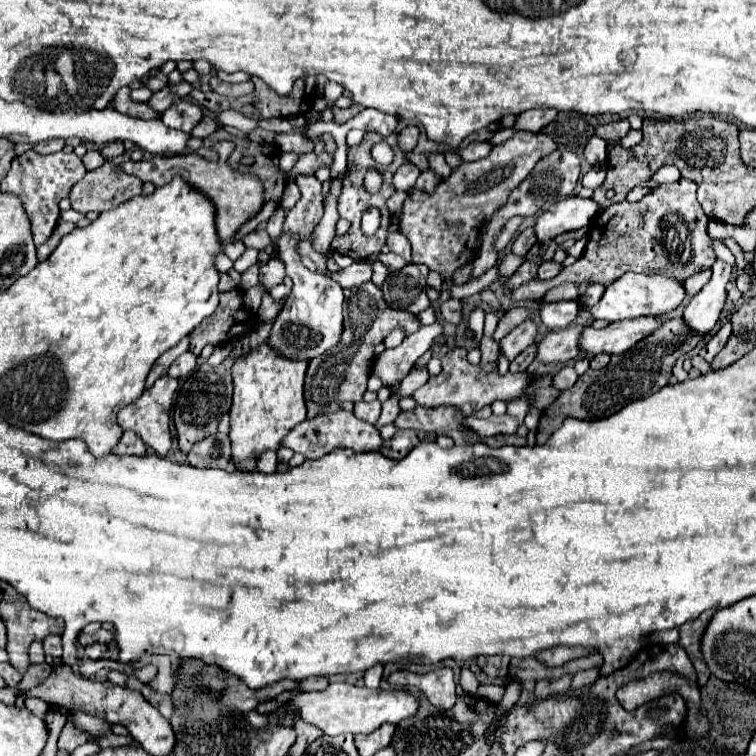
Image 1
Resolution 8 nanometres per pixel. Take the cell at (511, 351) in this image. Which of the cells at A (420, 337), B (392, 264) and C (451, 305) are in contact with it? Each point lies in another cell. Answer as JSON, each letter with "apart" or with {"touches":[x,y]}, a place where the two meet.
{"A":"apart","B":"apart","C":"apart"}

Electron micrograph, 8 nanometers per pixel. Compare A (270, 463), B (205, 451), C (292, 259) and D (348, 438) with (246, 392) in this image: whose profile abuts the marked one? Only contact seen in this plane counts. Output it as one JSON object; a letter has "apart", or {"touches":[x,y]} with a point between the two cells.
{"A":{"touches":[259,454]},"B":{"touches":[231,452]},"C":{"touches":[282,355]},"D":{"touches":[290,431]}}

